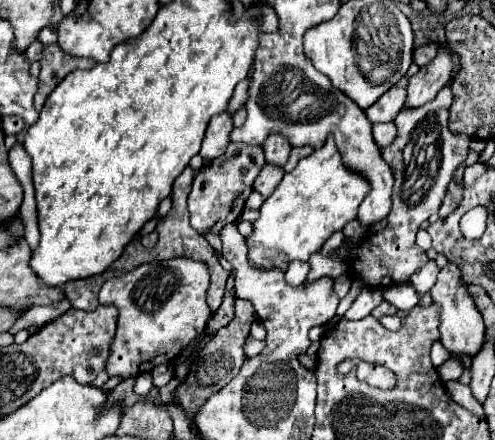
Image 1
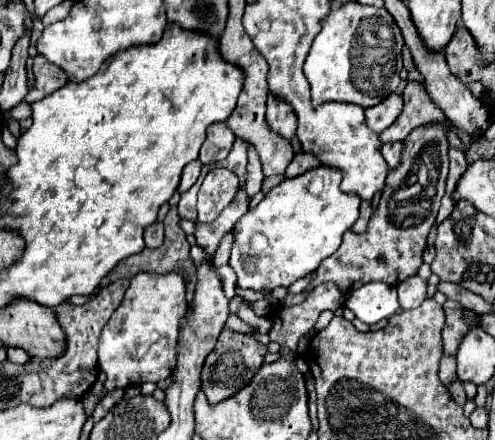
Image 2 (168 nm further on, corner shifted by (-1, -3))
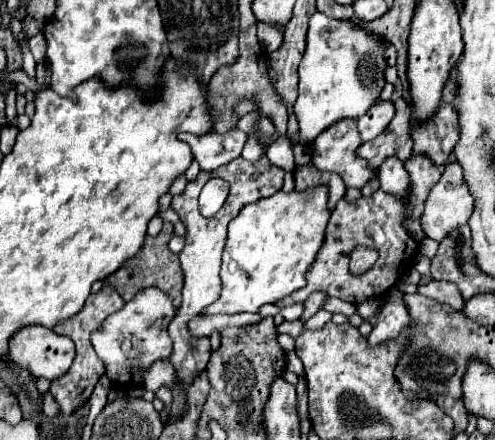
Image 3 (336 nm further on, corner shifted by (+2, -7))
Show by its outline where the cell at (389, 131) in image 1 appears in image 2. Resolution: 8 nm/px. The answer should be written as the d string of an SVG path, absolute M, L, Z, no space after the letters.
M393 141L393 143L383 143L381 153L383 153L385 161L389 163L389 167L393 169L393 167L397 167L397 163L399 163L399 155L401 155L401 143L397 143L397 141Z

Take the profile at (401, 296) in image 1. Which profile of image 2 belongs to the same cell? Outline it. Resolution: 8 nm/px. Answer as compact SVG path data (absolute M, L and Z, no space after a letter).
M369 283L353 291L347 297L345 307L351 309L359 321L373 325L379 319L389 319L391 315L395 315L401 305L395 287L383 283Z

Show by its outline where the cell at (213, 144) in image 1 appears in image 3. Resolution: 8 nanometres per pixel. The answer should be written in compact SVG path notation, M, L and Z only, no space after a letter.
M228 131L224 135L220 133L204 133L204 135L180 133L178 139L190 145L192 155L200 163L202 171L214 171L234 161L236 157L240 157L242 147L248 137L242 131Z

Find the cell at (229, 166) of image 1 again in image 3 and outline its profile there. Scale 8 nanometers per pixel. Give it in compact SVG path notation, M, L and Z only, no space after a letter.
M210 179L200 193L200 213L204 217L212 217L226 201L228 183L224 179Z

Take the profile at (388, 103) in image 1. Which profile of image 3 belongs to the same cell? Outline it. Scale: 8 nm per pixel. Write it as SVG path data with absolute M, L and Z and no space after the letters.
M390 101L376 103L374 107L370 107L370 111L366 111L362 119L358 119L358 131L362 141L370 141L378 137L388 127L392 117L394 117L394 105Z

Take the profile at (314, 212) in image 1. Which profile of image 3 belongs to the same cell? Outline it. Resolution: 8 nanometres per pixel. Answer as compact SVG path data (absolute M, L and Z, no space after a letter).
M314 187L304 193L278 191L272 197L246 205L228 225L228 239L222 253L222 293L218 301L204 309L204 315L258 313L266 303L290 295L306 285L306 271L322 247L326 223L330 219L328 189Z

